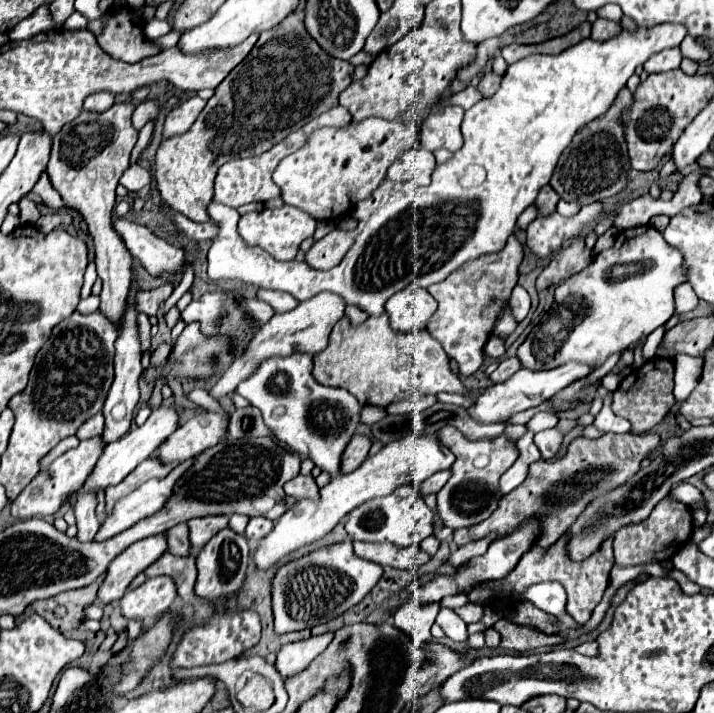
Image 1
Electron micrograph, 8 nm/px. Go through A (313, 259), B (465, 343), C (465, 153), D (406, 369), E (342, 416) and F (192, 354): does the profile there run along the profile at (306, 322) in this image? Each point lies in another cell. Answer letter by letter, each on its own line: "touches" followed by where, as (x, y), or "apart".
A: apart
B: apart
C: touches (328, 292)
D: touches (328, 337)
E: touches (266, 359)
F: touches (228, 367)

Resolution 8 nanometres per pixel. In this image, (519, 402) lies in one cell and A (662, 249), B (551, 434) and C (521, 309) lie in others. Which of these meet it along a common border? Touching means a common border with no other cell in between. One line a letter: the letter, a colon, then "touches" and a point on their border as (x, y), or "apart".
A: touches (558, 365)
B: apart
C: apart

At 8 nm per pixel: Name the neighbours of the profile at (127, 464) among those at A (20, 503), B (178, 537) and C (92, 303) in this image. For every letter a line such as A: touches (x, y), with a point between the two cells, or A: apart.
A: touches (92, 468)
B: apart
C: apart

